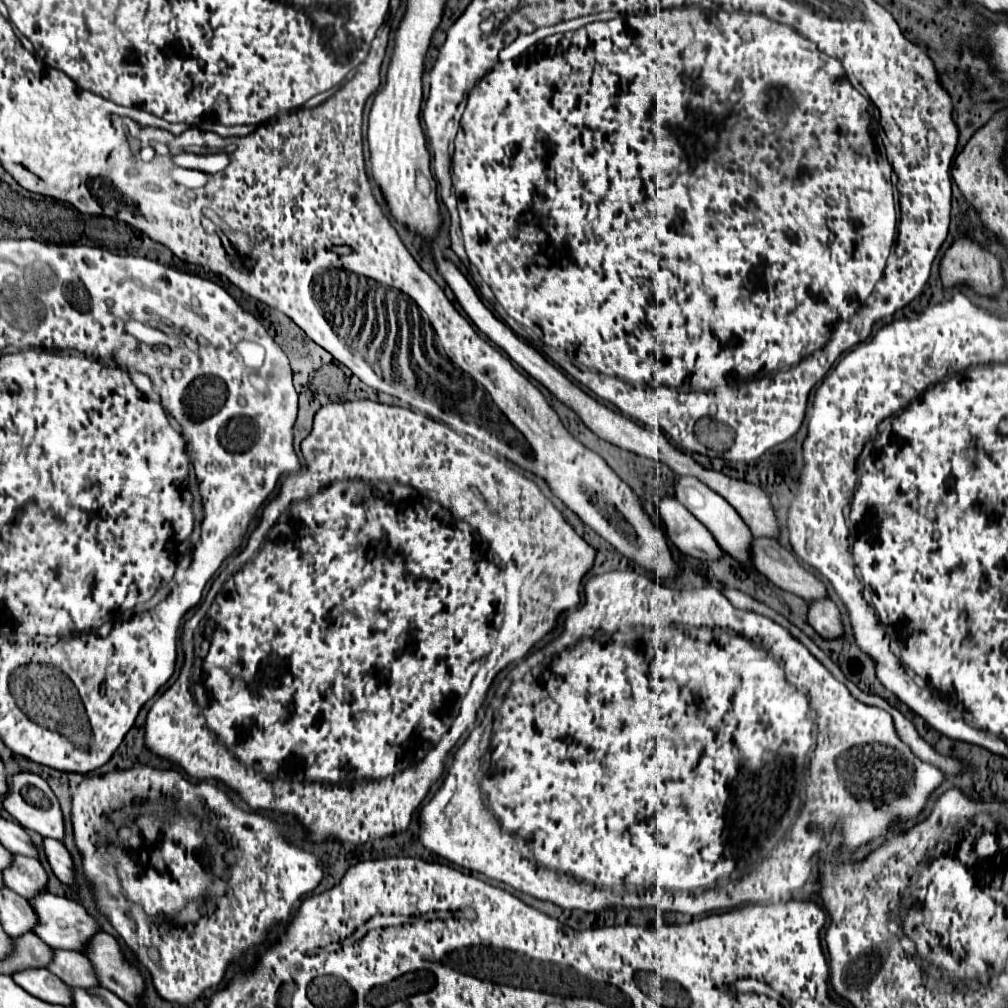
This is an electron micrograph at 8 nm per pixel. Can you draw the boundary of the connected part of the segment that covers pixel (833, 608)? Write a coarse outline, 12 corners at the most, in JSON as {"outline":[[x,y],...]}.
{"outline":[[830,599],[812,601],[808,623],[824,639],[844,635],[842,613]]}

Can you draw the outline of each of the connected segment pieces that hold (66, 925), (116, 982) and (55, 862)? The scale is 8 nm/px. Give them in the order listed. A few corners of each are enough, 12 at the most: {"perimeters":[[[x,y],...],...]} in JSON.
{"perimeters":[[[40,893],[34,933],[52,949],[80,951],[100,931],[74,899]],[[94,935],[84,955],[102,987],[140,1007],[144,977],[112,935]],[[44,839],[54,875],[74,887],[74,861],[62,841]]]}

